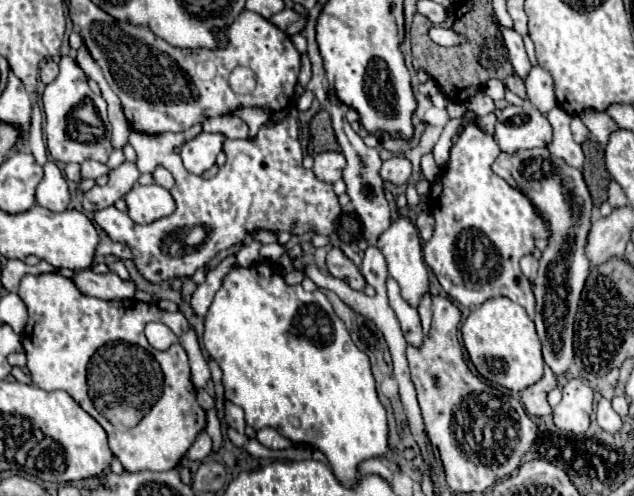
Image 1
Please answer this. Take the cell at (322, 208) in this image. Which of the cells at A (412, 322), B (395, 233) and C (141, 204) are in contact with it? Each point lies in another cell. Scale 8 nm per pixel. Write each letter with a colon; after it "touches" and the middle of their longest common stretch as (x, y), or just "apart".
A: apart
B: apart
C: touches (156, 219)

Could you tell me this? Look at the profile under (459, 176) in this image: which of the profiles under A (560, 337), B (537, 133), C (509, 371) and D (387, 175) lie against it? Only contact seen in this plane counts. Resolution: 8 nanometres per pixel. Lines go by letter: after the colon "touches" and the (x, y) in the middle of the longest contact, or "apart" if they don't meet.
A: touches (536, 209)
B: touches (497, 142)
C: touches (509, 299)
D: apart

